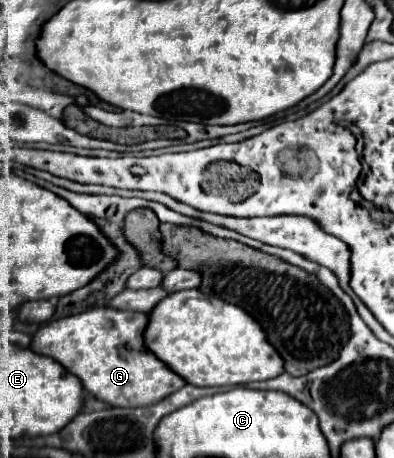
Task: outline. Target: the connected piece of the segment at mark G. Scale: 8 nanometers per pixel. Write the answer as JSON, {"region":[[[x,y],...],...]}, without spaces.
{"region":[[[96,307],[58,321],[48,321],[36,331],[30,347],[64,365],[66,371],[76,375],[82,387],[96,399],[112,407],[144,407],[186,385],[182,377],[172,373],[144,347],[142,331],[146,323],[148,315],[144,313]]]}

